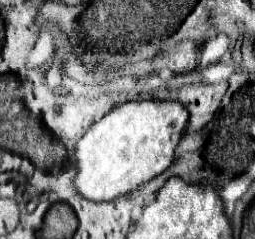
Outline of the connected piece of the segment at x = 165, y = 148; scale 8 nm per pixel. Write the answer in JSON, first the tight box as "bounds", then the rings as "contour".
{"bounds":[77,100,187,202],"contour":[[[131,100],[123,102],[97,120],[77,142],[77,178],[81,196],[93,202],[109,202],[133,192],[167,170],[175,158],[175,148],[187,126],[187,110],[171,100]]]}

